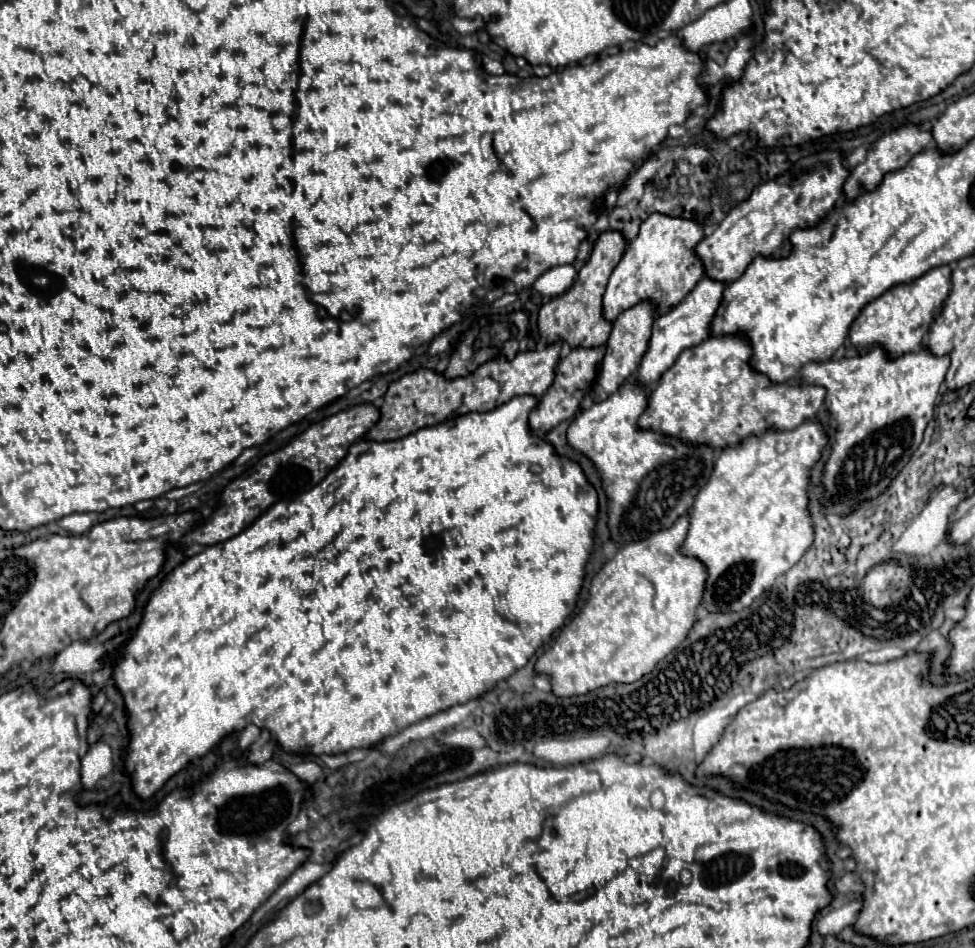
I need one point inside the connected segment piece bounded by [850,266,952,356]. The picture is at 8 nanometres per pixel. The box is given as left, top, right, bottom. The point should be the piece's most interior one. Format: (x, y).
(900, 319)

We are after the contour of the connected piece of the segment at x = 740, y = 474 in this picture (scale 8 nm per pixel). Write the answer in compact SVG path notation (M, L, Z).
M806 420L794 430L766 430L760 436L748 436L738 446L724 448L716 460L714 472L708 484L694 498L690 514L688 536L680 552L696 556L708 568L706 592L702 608L708 612L728 612L742 610L750 606L764 590L768 590L774 580L788 572L812 546L814 542L814 522L808 508L808 484L814 464L820 462L822 452L830 440L826 426L818 420Z

